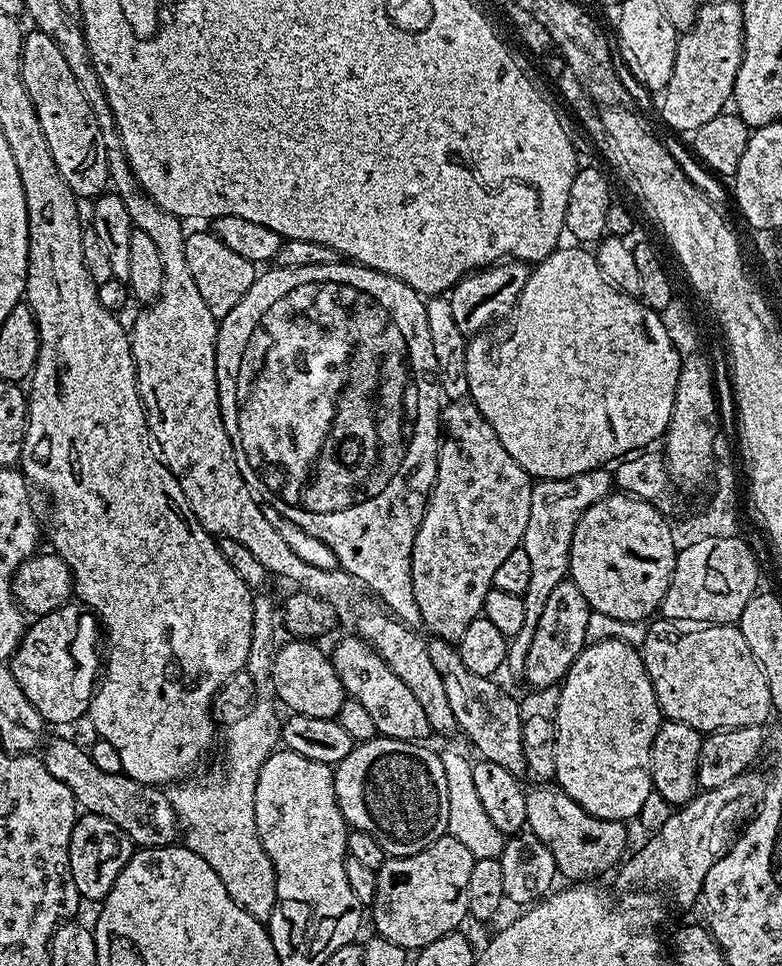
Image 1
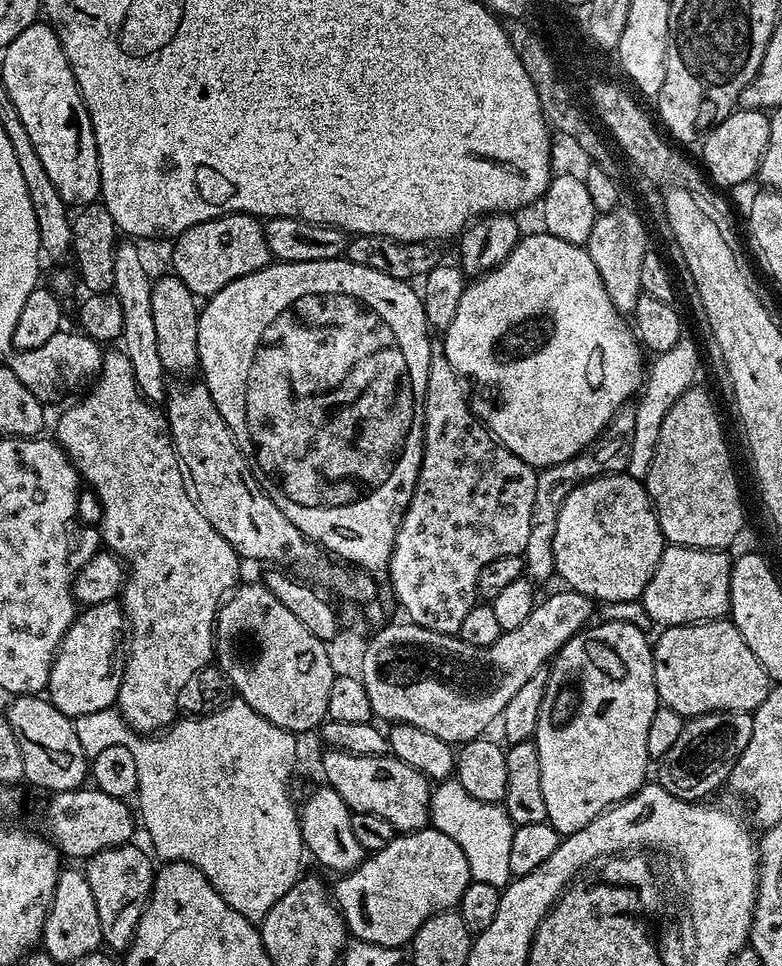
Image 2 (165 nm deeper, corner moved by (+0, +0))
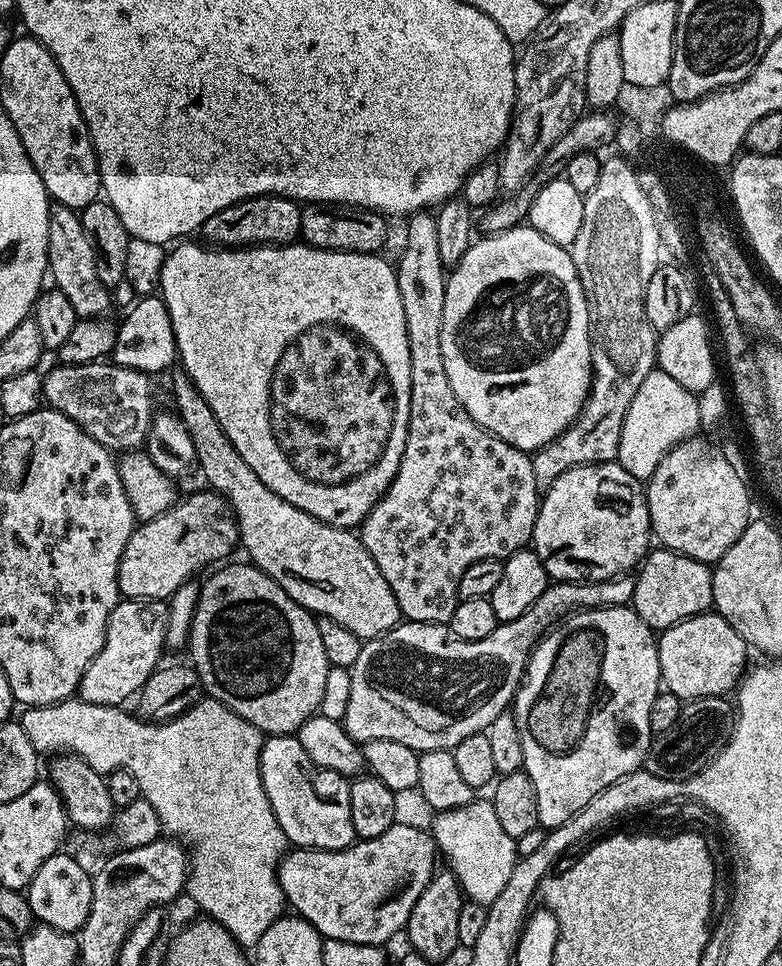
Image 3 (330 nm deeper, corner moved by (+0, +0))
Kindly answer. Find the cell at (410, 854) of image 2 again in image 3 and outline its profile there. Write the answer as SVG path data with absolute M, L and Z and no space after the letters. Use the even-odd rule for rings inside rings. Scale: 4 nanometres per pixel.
M397 822L390 826L390 830L386 830L386 834L378 834L378 838L370 838L369 840L357 839L348 848L342 850L322 850L321 848L297 848L285 852L284 859L281 860L279 868L276 869L280 885L284 891L284 899L290 905L291 911L297 916L301 916L304 920L309 920L312 925L320 931L320 935L330 940L341 940L342 942L354 942L355 944L379 944L387 945L387 940L391 936L396 936L405 931L408 927L408 919L410 918L410 910L414 910L414 902L418 902L418 898L422 898L422 890L426 890L426 886L432 880L434 873L437 871L438 865L438 849L435 840L427 831L424 832L420 828L415 828L412 824L403 824Z

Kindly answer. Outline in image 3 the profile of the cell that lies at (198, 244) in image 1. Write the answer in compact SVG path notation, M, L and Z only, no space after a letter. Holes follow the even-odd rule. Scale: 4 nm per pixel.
M255 196L206 218L202 236L209 245L225 248L290 244L300 234L300 210L301 205L297 201L284 196Z

